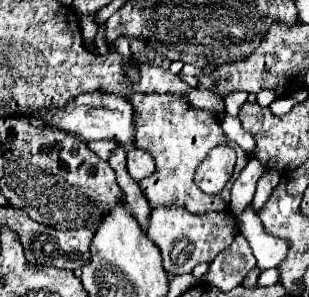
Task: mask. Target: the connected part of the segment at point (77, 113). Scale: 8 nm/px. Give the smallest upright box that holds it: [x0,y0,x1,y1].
[37,93,135,147]

